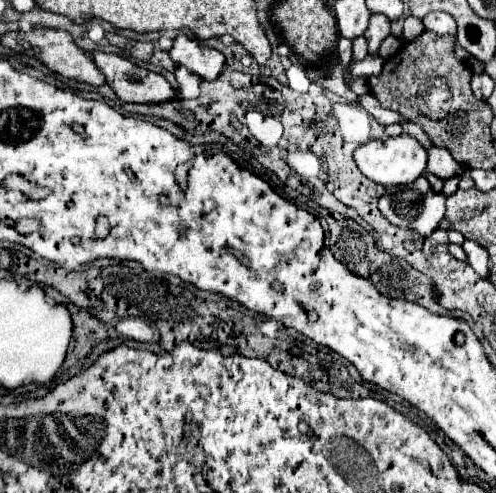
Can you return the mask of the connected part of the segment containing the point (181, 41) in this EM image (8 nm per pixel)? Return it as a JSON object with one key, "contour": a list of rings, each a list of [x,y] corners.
{"contour":[[[179,34],[175,38],[169,54],[177,66],[185,66],[189,72],[197,74],[203,80],[215,80],[225,66],[225,58],[219,50],[199,46],[185,34]]]}

